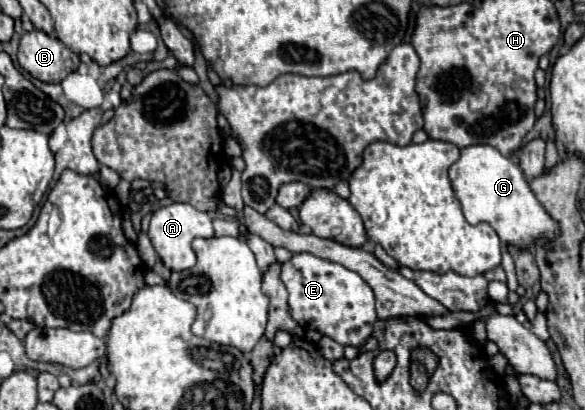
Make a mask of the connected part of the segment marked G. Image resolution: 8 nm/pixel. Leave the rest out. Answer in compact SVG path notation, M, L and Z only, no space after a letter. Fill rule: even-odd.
M468 145L460 149L458 161L448 169L448 177L470 225L490 223L504 243L512 243L516 247L526 247L536 239L544 239L544 245L552 247L550 241L560 231L556 221L552 221L552 217L536 201L520 167L510 157L504 157L496 147Z

